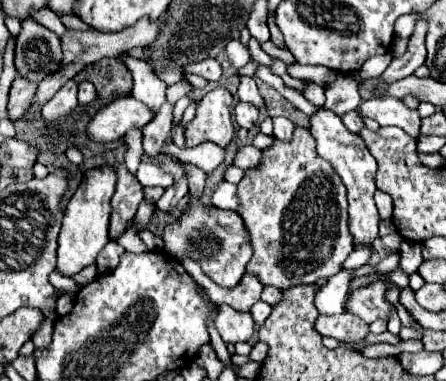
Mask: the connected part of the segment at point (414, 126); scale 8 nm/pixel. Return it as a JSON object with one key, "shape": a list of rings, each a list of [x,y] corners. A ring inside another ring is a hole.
{"shape":[[[370,98],[358,106],[358,112],[366,118],[376,120],[380,126],[398,126],[418,140],[420,116],[416,110],[410,110],[398,98]]]}

